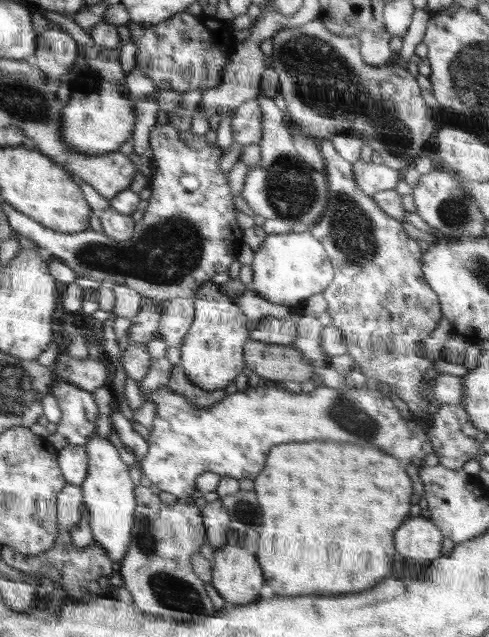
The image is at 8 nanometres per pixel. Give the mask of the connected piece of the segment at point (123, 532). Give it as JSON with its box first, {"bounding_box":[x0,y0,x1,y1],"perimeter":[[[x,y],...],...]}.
{"bounding_box":[81,434,136,566],"perimeter":[[[94,434],[83,446],[88,455],[88,470],[81,484],[83,502],[87,506],[93,540],[108,551],[113,564],[121,566],[132,538],[133,514],[136,506],[135,484],[129,475],[129,466],[122,462],[114,443]]]}

